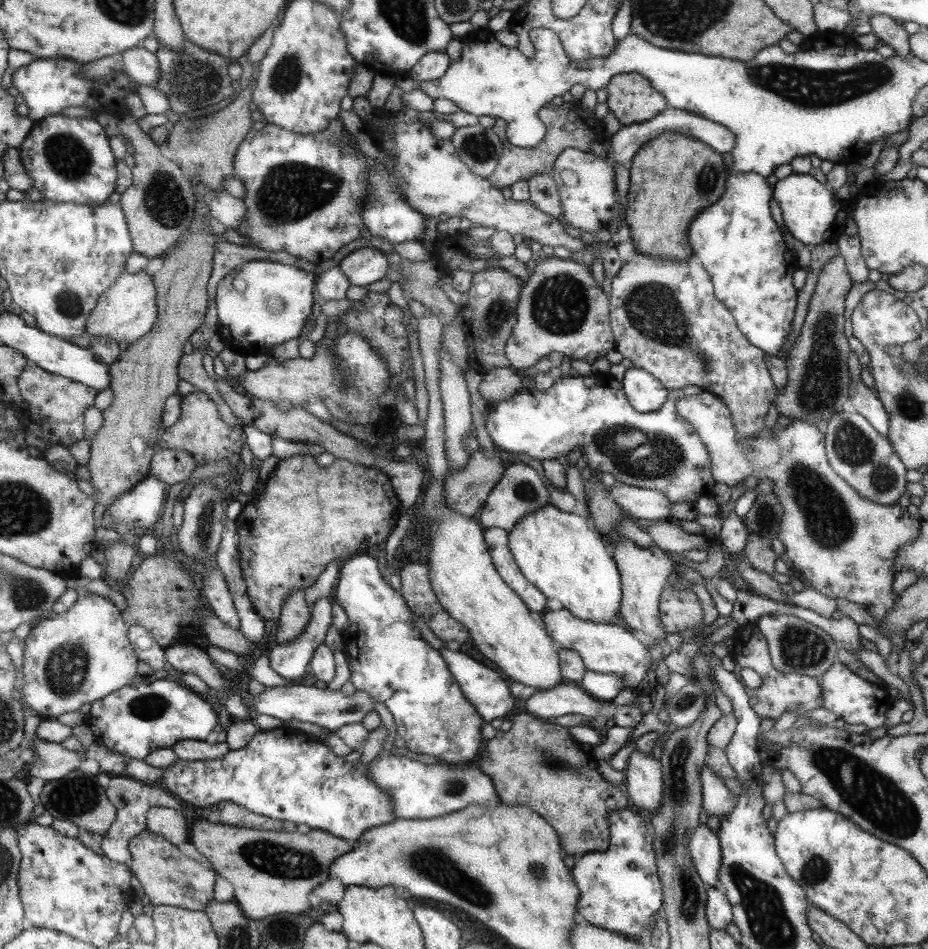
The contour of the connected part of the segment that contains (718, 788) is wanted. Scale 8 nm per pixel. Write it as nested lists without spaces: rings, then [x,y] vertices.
[[[705,764],[700,768],[700,783],[702,784],[702,809],[707,816],[715,816],[720,820],[733,811],[736,796],[725,787],[723,779],[712,773]]]

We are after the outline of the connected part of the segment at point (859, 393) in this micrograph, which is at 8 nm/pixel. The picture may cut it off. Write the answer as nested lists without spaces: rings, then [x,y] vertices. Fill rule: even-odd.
[[[850,380],[850,401],[855,412],[864,415],[868,422],[885,437],[888,433],[888,414],[882,407],[882,402],[878,400],[875,389],[865,387],[863,383]]]

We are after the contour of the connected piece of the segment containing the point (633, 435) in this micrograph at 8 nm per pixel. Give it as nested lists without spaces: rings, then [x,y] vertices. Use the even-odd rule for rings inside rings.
[[[592,376],[559,377],[545,391],[522,389],[511,398],[497,402],[487,402],[485,428],[493,444],[513,454],[525,454],[535,460],[557,459],[570,450],[579,448],[589,470],[594,473],[609,472],[617,484],[636,486],[644,489],[661,491],[668,501],[677,504],[694,504],[699,498],[711,495],[711,487],[716,483],[712,478],[711,458],[700,435],[688,422],[676,412],[676,402],[682,396],[693,396],[701,393],[698,386],[668,391],[668,398],[659,410],[653,412],[637,411],[627,399],[624,392],[601,386]]]

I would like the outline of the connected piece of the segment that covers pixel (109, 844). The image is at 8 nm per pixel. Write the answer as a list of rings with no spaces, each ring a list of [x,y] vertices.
[[[113,776],[106,793],[109,800],[117,808],[118,817],[115,824],[108,830],[108,833],[103,836],[102,847],[105,855],[121,864],[130,861],[129,839],[146,830],[145,815],[149,808],[162,807],[177,811],[183,810],[180,800],[177,800],[164,789],[151,787],[147,783],[133,780],[129,776]]]

